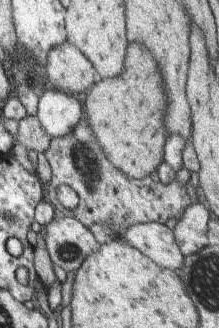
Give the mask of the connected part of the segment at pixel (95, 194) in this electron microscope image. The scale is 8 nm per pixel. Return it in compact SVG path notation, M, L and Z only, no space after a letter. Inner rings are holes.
M82 120L70 135L52 139L45 155L52 169L52 179L43 186L43 201L65 216L76 217L86 227L92 224L107 226L120 236L128 227L139 223L165 224L170 218L180 220L192 205L186 185L182 186L176 180L162 184L157 172L144 179L132 179L110 163L101 152L98 140L86 120ZM61 184L70 186L80 197L74 210L67 210L57 200L56 189Z

